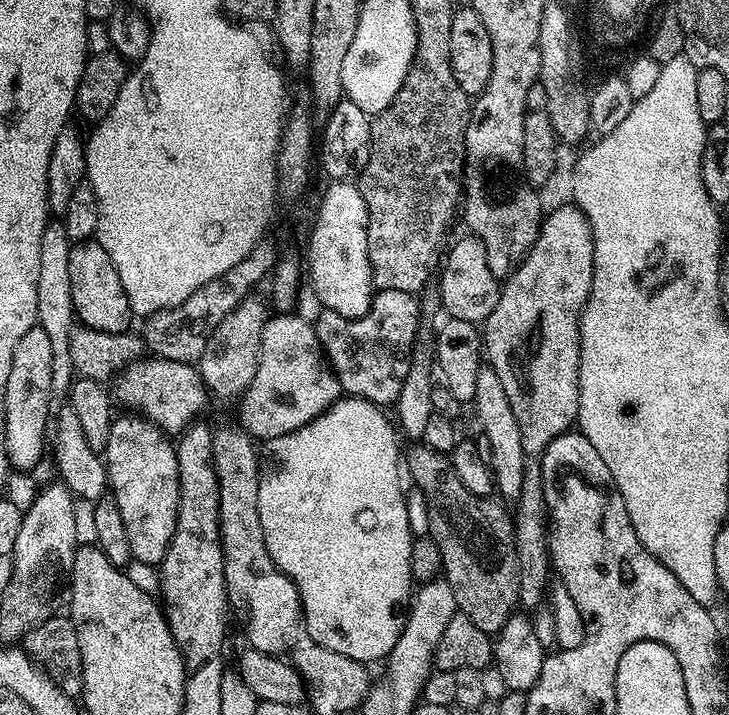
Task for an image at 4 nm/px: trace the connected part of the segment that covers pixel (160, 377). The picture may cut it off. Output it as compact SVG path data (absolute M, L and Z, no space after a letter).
M159 358L132 361L124 371L116 373L110 392L117 405L125 404L128 407L125 409L143 416L165 434L183 432L199 417L196 415L203 410L204 403L210 400L210 393L193 365Z

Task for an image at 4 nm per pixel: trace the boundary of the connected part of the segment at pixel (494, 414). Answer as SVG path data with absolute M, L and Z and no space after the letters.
M481 367L471 403L476 407L476 416L480 419L481 430L484 431L484 440L488 443L486 459L492 469L495 491L501 492L505 501L515 502L522 490L526 463L522 450L522 430L518 430L518 418L514 418L514 410L510 410L510 398L506 398L506 390L502 390L502 381L498 374L494 374L492 367Z

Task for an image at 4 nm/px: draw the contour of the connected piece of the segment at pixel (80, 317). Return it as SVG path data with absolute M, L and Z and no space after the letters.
M95 238L72 245L70 294L76 319L83 327L109 334L127 332L133 327L131 324L132 320L134 321L134 313L126 298L126 290L122 290L122 278L118 278L118 270L114 270L114 262L110 262L110 254L106 254L100 241Z

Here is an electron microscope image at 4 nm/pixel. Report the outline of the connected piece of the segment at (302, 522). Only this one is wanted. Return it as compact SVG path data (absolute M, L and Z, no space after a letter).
M341 398L325 410L318 418L314 418L304 428L294 430L285 436L279 436L273 440L267 441L266 448L268 448L268 460L266 456L266 467L263 469L260 477L260 521L262 522L262 534L264 541L268 547L270 558L280 567L280 570L286 573L289 578L295 582L297 590L300 592L300 606L302 609L302 624L303 627L308 627L307 635L311 639L316 640L322 646L326 646L330 650L334 650L338 654L342 654L346 658L354 658L361 662L369 662L368 660L383 661L391 654L391 650L395 643L398 642L400 631L402 627L402 613L405 611L406 605L409 603L410 597L414 592L414 581L412 578L412 571L410 570L410 550L412 549L413 534L410 530L410 522L406 518L406 502L404 497L406 495L405 485L400 485L400 472L402 476L402 452L400 456L400 448L396 445L396 436L398 437L397 429L383 416L381 409L377 405L372 404L369 400L362 400L359 398Z

